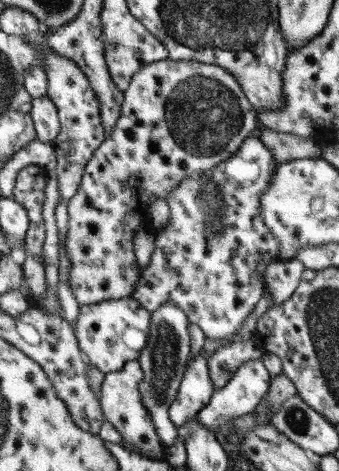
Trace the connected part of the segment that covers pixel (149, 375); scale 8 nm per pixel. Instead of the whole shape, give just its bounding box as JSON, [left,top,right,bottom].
[136,302,189,448]

